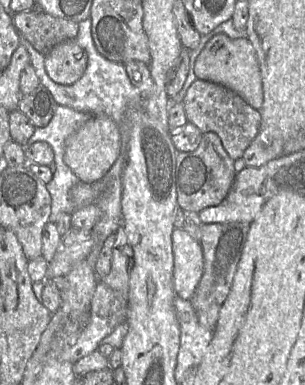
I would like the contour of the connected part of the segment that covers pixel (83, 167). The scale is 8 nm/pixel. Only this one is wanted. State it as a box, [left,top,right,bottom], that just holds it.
[63,115,121,182]

